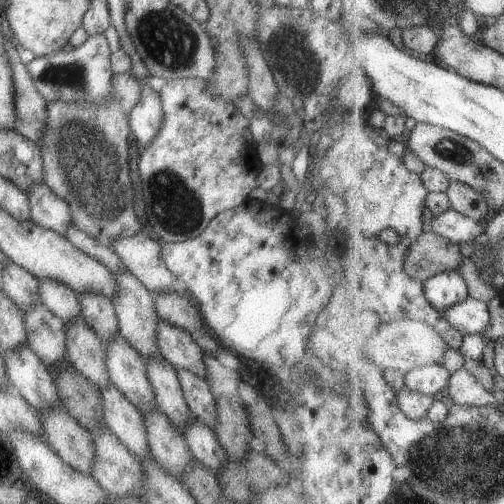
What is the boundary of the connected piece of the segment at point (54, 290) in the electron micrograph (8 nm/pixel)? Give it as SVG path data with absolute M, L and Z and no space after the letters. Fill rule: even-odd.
M44 279L39 281L39 295L43 305L67 324L83 318L81 302L75 290L69 286Z

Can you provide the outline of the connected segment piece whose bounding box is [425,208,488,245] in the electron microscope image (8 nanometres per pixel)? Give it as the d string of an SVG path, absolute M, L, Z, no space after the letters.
M454 208L438 217L431 213L429 215L432 220L425 222L426 229L429 223L432 232L449 238L459 245L464 244L464 242L476 242L487 232L488 222L473 219Z

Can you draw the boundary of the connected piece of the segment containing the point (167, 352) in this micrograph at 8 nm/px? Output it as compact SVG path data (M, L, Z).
M159 318L157 339L161 356L172 366L189 370L200 378L207 378L203 359L206 353L188 331Z

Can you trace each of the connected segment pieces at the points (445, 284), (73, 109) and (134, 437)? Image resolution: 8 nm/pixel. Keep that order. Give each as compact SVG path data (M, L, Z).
M458 271L437 274L425 282L427 297L441 312L445 313L453 306L466 302L470 298L468 282Z
M131 73L115 74L115 92L113 102L108 105L81 105L80 103L65 103L64 101L47 101L48 123L45 136L38 143L43 152L44 180L54 194L68 202L72 226L97 240L104 246L120 237L133 237L143 233L140 219L134 211L132 199L132 182L128 170L128 136L131 128L129 116L133 106L142 98L142 89L139 80Z
M111 384L101 390L105 424L140 460L152 459L144 415Z

